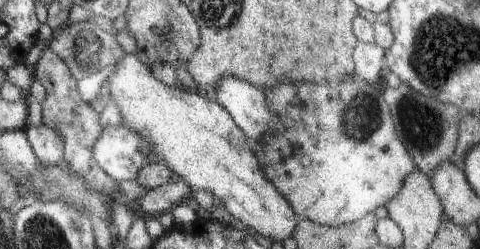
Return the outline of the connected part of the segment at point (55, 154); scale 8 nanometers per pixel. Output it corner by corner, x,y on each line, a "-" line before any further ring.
28,126
25,130
36,160
42,164
43,170
57,166
64,156
62,138
48,126

